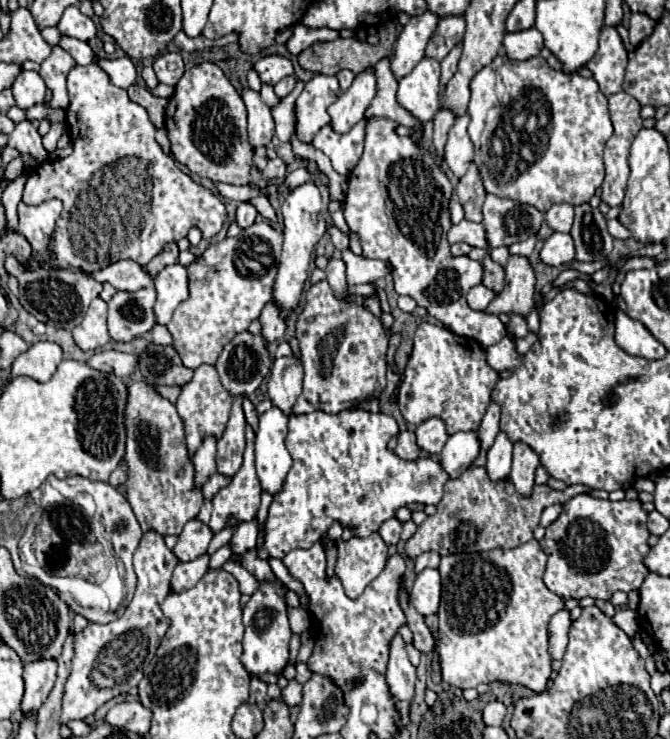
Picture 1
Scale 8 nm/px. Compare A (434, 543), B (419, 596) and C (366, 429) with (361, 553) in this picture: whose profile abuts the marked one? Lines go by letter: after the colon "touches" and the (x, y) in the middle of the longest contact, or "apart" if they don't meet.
A: apart
B: apart
C: touches (365, 536)

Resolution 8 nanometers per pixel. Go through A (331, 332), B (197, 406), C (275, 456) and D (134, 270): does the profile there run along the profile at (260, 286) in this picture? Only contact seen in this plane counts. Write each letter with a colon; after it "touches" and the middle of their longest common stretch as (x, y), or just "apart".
A: apart
B: touches (205, 364)
C: apart
D: apart

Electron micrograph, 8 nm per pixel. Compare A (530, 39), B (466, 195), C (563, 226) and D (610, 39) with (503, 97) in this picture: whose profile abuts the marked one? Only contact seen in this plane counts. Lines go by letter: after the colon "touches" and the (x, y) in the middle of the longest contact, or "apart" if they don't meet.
A: touches (519, 60)
B: touches (480, 176)
C: touches (557, 203)
D: touches (599, 87)

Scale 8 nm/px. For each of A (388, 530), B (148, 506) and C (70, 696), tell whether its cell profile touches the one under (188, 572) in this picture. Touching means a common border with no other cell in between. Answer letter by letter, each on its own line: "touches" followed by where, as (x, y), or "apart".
A: apart
B: apart
C: touches (172, 576)

